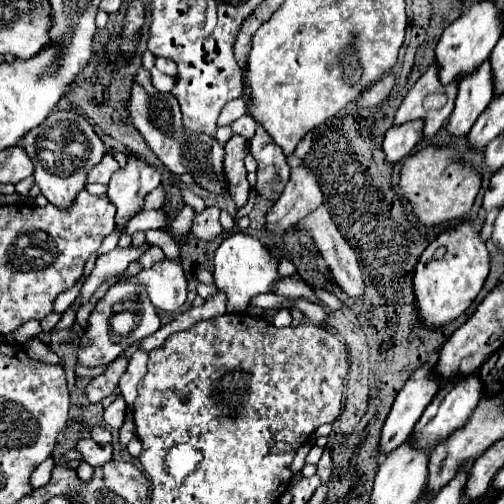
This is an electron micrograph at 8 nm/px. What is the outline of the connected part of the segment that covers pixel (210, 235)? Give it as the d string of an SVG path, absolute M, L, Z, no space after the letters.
M208 206L202 214L196 214L194 222L192 222L192 234L204 242L218 238L222 234L218 216L220 216L220 208L216 208L216 206Z

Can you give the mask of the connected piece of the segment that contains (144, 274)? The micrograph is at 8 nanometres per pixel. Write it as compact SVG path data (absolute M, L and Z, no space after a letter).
M162 260L152 270L142 270L138 276L122 278L121 282L142 282L152 304L164 312L178 312L186 302L186 276L176 260Z

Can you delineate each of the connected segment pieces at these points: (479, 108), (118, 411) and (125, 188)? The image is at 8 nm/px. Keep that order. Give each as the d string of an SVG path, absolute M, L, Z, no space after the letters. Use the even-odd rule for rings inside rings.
M488 60L472 76L464 76L458 86L458 98L456 108L448 122L448 132L452 136L462 136L470 132L472 124L478 120L478 116L484 112L488 102L492 100L492 66Z
M122 394L116 396L116 400L106 408L104 412L104 420L110 428L114 430L120 430L122 428L122 422L124 422L124 410L126 410L126 404L124 404L124 398Z
M128 156L126 166L112 174L108 184L108 198L116 206L116 230L122 232L132 216L136 216L144 198L162 182L162 174L138 156Z

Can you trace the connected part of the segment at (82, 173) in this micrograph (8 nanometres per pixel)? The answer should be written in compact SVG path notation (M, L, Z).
M66 110L54 112L48 116L48 120L44 120L44 124L28 132L24 136L24 150L34 162L34 178L42 194L60 210L68 210L74 204L76 196L86 188L88 172L106 154L104 142L94 132L94 128L82 116Z

